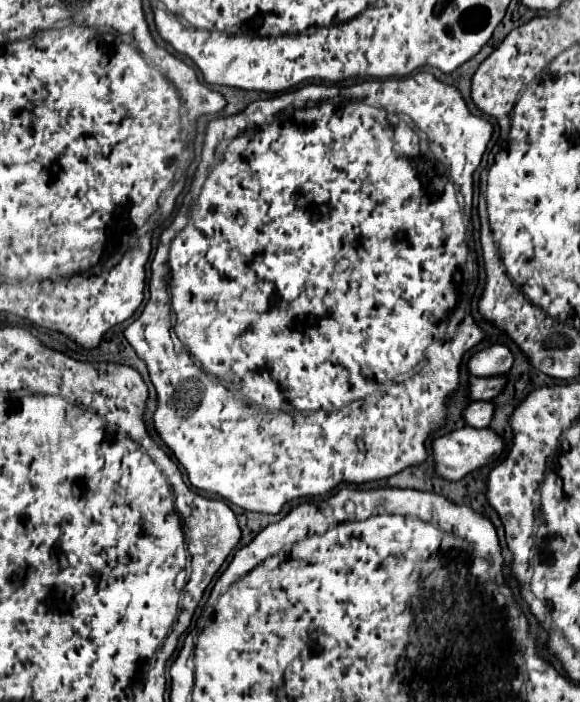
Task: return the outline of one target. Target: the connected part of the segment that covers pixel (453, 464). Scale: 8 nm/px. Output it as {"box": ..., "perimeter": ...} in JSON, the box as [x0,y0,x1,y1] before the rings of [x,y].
{"box":[431,427,503,481],"perimeter":[[[463,427],[457,431],[451,431],[443,437],[437,437],[431,443],[433,449],[433,463],[435,463],[435,473],[447,481],[459,481],[463,479],[467,473],[475,471],[481,465],[487,465],[491,461],[495,461],[501,451],[503,451],[503,439],[499,435],[495,435],[491,429],[471,429],[471,427]]]}

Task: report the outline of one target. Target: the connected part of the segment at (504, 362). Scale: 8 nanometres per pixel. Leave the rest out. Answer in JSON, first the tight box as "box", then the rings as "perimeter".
{"box":[467,345,513,377],"perimeter":[[[491,345],[487,349],[477,351],[469,359],[467,371],[475,377],[495,377],[495,375],[507,373],[507,369],[511,369],[511,365],[513,365],[513,355],[511,355],[509,347]]]}

